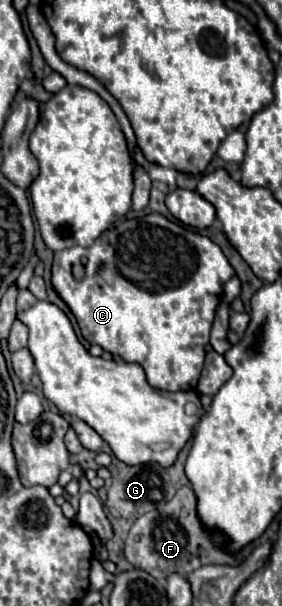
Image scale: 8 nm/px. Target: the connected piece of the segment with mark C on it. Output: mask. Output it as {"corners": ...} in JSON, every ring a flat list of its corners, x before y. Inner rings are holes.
{"corners":[[147,214,147,216,141,216,141,218,125,218,121,222,117,222,113,228,109,228,107,232,103,232,103,236,99,236,99,240,95,240,93,246,89,248,83,248,83,246,73,246,73,248,67,248,63,252,57,252,55,254,55,260,53,260,53,266,51,266,51,284,55,288,55,292,61,296,61,300,69,306,69,310,73,312,77,324,79,324,79,330,81,330,81,336,91,342,91,344,99,344,105,352,111,352,115,356,121,356,125,362,137,362,145,374,147,374,147,382,153,386,153,388,159,388,159,390,167,390,167,392,189,392,189,390,195,390,195,384,199,382,199,372,203,368,203,360,205,360,205,346,209,344,209,332,211,332,211,324,213,324,213,318,215,318,215,310,221,302,221,292,223,292,223,284,225,280,229,280,233,276,233,268,229,264,229,260,225,258,223,250,211,242,207,236,201,236,193,230,187,230,183,228,181,224,177,222,171,222,167,220,165,216,161,214],[73,264,81,264,83,270,85,270,85,276,81,280,75,280,73,278],[103,268,115,268,119,272,117,280,113,286,107,286,105,280,101,278,101,270]]}

